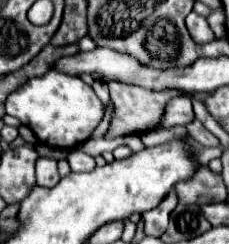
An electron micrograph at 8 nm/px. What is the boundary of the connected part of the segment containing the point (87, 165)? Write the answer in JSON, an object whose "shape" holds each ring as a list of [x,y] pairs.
{"shape":[[[72,149],[72,151],[68,153],[68,163],[70,163],[70,167],[72,167],[72,171],[74,171],[74,173],[92,171],[92,169],[96,167],[94,157],[86,155],[86,153],[84,153],[84,151],[80,151],[80,149]]]}

